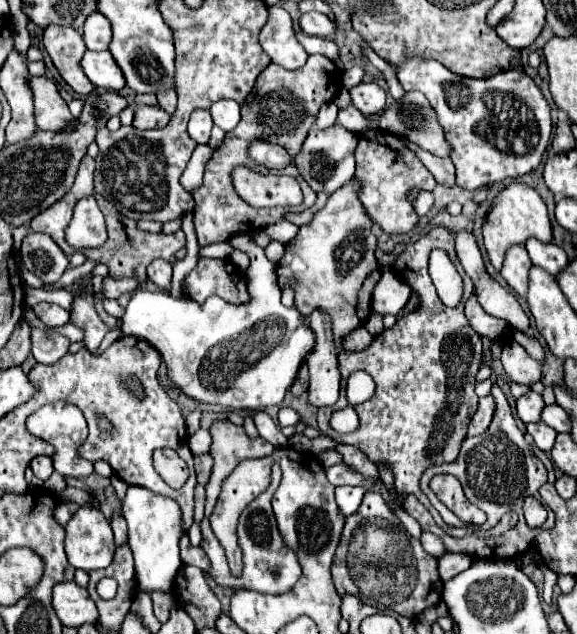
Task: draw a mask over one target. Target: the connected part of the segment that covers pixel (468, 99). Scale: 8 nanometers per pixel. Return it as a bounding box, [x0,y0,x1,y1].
[396,57,552,191]

